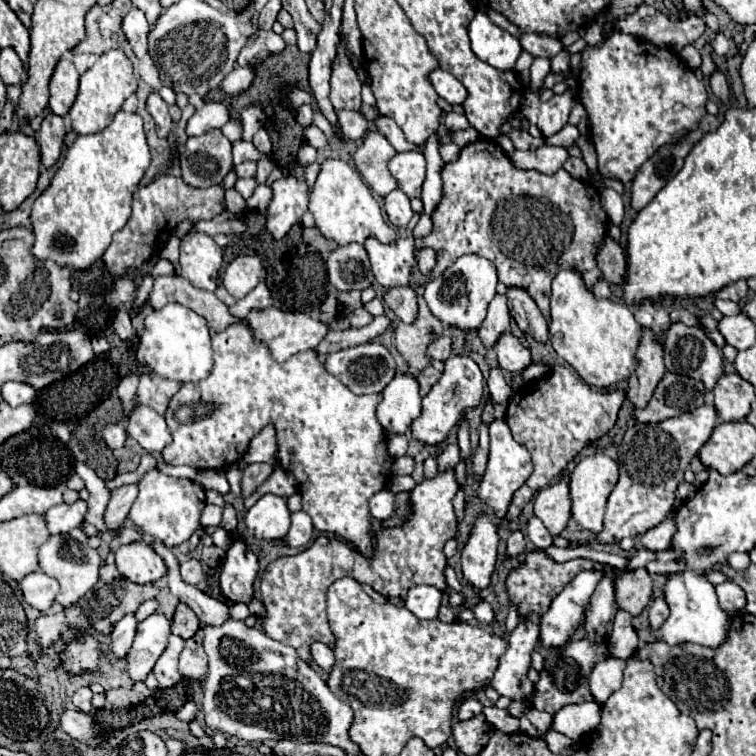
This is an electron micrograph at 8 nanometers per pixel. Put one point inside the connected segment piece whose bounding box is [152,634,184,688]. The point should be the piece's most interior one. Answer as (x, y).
(166, 670)

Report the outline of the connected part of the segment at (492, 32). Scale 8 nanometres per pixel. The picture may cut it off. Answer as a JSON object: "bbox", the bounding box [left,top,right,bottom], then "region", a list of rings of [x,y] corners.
{"bbox":[468,10,522,70],"region":[[[476,10],[472,22],[468,24],[468,34],[472,50],[482,62],[498,70],[514,70],[514,62],[522,52],[518,38],[492,24],[484,10]]]}

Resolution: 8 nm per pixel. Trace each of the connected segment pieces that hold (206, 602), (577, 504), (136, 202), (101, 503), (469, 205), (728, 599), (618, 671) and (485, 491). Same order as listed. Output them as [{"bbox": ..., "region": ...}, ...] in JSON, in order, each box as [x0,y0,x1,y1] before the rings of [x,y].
[{"bbox":[150,542,230,626],"region":[[[150,542],[152,550],[156,550],[156,554],[164,560],[166,568],[168,568],[168,586],[170,586],[170,592],[174,596],[178,596],[180,602],[184,602],[186,606],[190,606],[194,610],[194,614],[200,618],[200,624],[210,624],[210,626],[220,626],[222,622],[226,622],[230,618],[228,614],[228,606],[206,596],[202,590],[198,590],[196,586],[190,586],[186,584],[182,578],[180,578],[180,568],[178,568],[178,560],[176,556],[172,554],[170,548],[166,548],[162,542]]]},{"bbox":[570,452,618,534],"region":[[[596,452],[588,458],[584,458],[580,464],[574,466],[572,474],[570,474],[570,496],[572,496],[572,516],[574,520],[584,528],[590,530],[594,534],[598,534],[602,530],[602,518],[604,518],[604,510],[606,510],[606,500],[612,492],[612,488],[618,482],[618,464],[602,454]]]},{"bbox":[102,174,224,278],"region":[[[164,174],[156,178],[154,182],[138,188],[132,198],[132,216],[128,224],[114,234],[112,244],[104,252],[102,260],[108,268],[108,272],[114,278],[120,278],[128,274],[130,270],[138,270],[144,262],[150,258],[156,258],[164,244],[168,242],[170,234],[174,232],[176,224],[182,220],[190,222],[200,222],[200,220],[210,220],[224,212],[224,190],[222,186],[212,186],[212,188],[192,188],[182,182],[182,178]]]},{"bbox":[73,461,110,534],"region":[[[76,461],[73,470],[84,480],[86,490],[88,490],[88,494],[90,494],[90,498],[86,500],[86,504],[88,504],[86,520],[88,520],[90,524],[94,524],[94,526],[104,534],[104,532],[106,532],[106,524],[104,524],[102,516],[104,516],[106,504],[108,504],[108,500],[110,500],[110,494],[108,494],[104,482],[102,482],[102,480],[96,476],[96,472],[90,470],[86,464]]]},{"bbox":[410,138,608,320],"region":[[[478,138],[464,146],[458,160],[444,164],[442,180],[444,196],[432,212],[434,228],[426,238],[416,240],[414,250],[414,256],[422,248],[436,250],[436,264],[430,274],[422,274],[416,264],[410,276],[412,286],[438,278],[464,254],[480,254],[494,262],[498,280],[506,288],[526,290],[550,320],[548,300],[556,268],[578,270],[586,288],[602,278],[594,258],[608,230],[608,216],[590,182],[574,180],[564,168],[550,176],[538,170],[520,170],[490,138]]]},{"bbox":[716,582,746,612],"region":[[[724,582],[716,586],[718,604],[726,612],[740,612],[742,606],[746,606],[746,594],[742,594],[742,588],[734,582]]]},{"bbox":[590,658,626,704],"region":[[[606,658],[598,662],[590,674],[590,690],[598,704],[606,702],[606,698],[620,688],[622,684],[622,670],[626,666],[626,660],[620,658]]]},{"bbox":[478,420,532,518],"region":[[[494,420],[490,424],[490,460],[488,460],[486,474],[480,482],[478,496],[486,506],[490,506],[490,510],[496,518],[506,514],[508,504],[512,500],[512,494],[526,482],[530,472],[532,472],[532,460],[530,460],[528,450],[512,438],[506,420]]]}]

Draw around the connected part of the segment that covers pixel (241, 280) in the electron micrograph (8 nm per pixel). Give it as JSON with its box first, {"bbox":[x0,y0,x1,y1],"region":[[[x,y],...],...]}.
{"bbox":[222,256,264,300],"region":[[[238,256],[228,264],[222,276],[222,286],[236,300],[244,298],[258,280],[264,280],[264,264],[258,256]]]}

